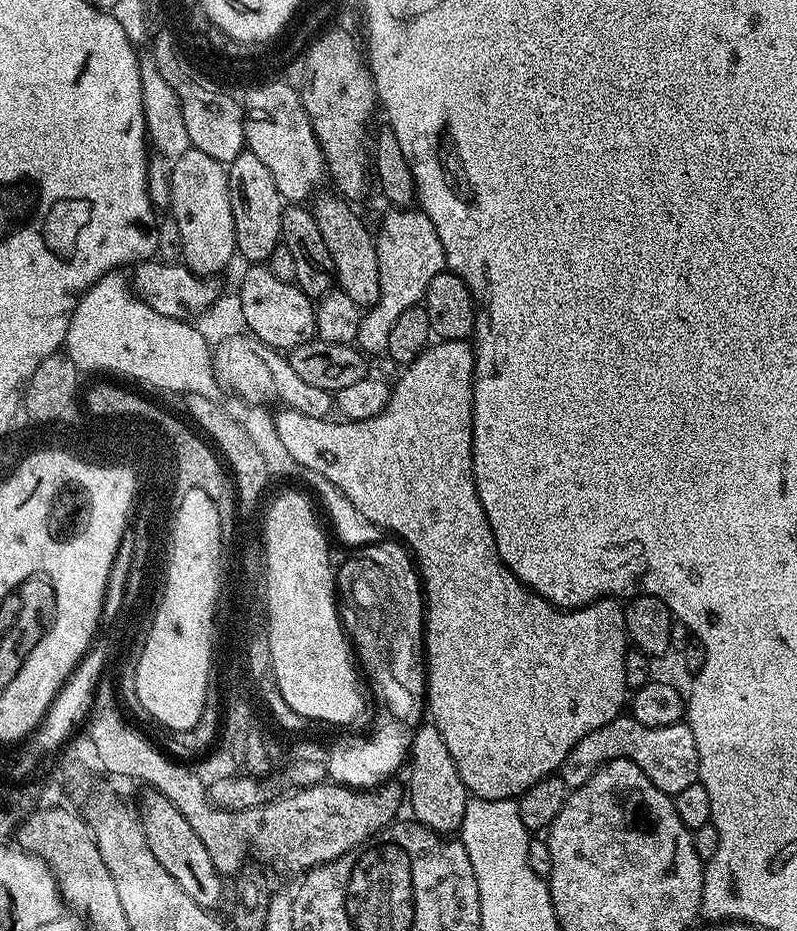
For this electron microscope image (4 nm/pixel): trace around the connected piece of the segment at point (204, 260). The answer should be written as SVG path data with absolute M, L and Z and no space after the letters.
M190 147L182 158L170 164L170 219L182 234L180 255L184 265L195 276L215 277L215 272L223 273L231 256L236 254L236 235L234 234L234 214L230 210L228 193L228 170L210 154Z

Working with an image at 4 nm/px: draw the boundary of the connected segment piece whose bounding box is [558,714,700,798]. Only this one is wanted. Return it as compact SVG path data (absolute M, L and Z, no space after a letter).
M621 714L606 722L606 726L598 726L598 730L587 732L583 738L566 754L560 763L558 775L566 782L569 790L581 788L585 782L611 760L629 760L634 762L665 794L675 798L678 790L686 790L686 786L697 783L700 779L700 759L698 746L694 742L694 734L686 722L670 726L642 726L631 714Z

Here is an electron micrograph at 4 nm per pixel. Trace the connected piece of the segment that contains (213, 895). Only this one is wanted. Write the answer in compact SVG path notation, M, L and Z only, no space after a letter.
M145 791L145 796L140 800L140 812L138 819L140 825L144 827L146 842L150 850L154 850L154 858L166 866L166 874L198 902L198 906L212 910L220 900L220 883L222 877L217 872L214 862L210 862L210 854L206 851L206 846L202 846L202 838L194 834L194 826L182 818L182 814L175 806L169 802L161 792Z

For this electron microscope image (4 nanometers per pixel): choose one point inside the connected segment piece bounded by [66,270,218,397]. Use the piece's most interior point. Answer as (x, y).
(111, 330)

